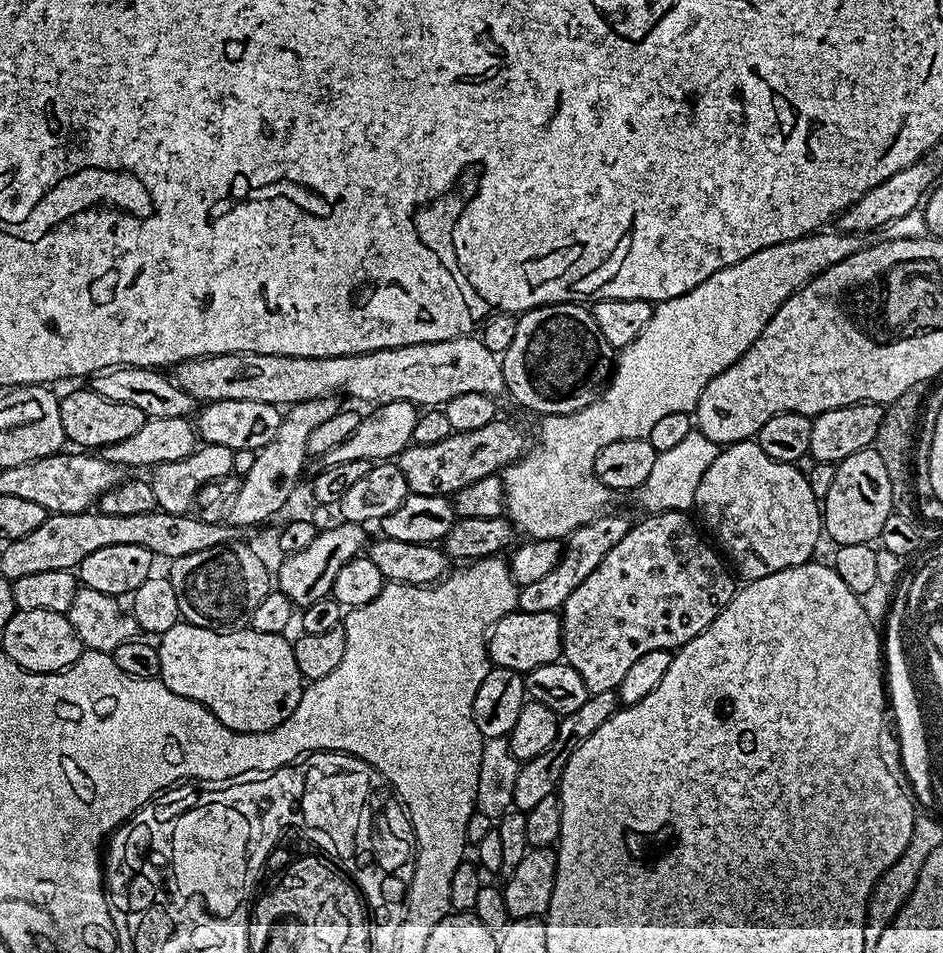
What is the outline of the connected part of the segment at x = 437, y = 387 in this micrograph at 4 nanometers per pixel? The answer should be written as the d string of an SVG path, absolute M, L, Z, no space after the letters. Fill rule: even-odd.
M476 334L455 336L442 342L383 348L360 356L275 356L253 352L199 356L175 365L174 379L179 388L198 402L245 400L277 406L319 400L340 391L356 400L372 400L373 405L405 400L417 406L443 406L450 398L458 398L458 394L477 392L496 398L506 388L501 357L486 350Z

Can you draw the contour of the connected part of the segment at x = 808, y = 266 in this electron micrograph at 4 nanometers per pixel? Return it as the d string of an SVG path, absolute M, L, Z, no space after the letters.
M828 230L809 232L796 240L758 250L758 254L750 254L750 258L742 258L742 262L734 262L734 266L718 270L706 278L706 282L694 286L694 290L678 298L659 301L653 307L650 322L646 322L642 334L619 349L600 399L574 414L543 417L539 421L540 441L533 448L531 445L515 464L503 469L506 515L515 531L525 532L525 537L534 540L560 540L567 538L578 526L601 515L607 509L604 507L610 496L609 488L594 474L594 458L602 446L610 446L610 442L619 440L646 438L654 422L659 422L665 414L691 413L706 382L730 367L759 338L769 318L786 298L790 298L797 288L817 276L823 268L837 264L862 247L859 235L839 230L824 231Z

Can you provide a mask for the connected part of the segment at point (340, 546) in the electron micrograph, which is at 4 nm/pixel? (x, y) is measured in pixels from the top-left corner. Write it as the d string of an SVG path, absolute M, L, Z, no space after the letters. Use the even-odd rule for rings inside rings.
M336 522L333 528L328 528L325 532L324 529L317 531L316 537L306 546L306 550L290 552L283 557L280 569L277 572L275 569L274 572L275 587L296 606L318 602L318 598L331 596L334 577L338 574L338 570L350 558L361 555L366 544L364 532L366 532L365 525L347 522Z

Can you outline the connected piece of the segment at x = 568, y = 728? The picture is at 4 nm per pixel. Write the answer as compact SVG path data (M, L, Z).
M615 691L594 692L589 695L586 706L574 710L574 714L559 717L560 725L552 745L546 750L542 750L542 754L538 754L538 758L530 758L519 765L517 777L514 781L512 808L517 812L529 812L534 810L536 803L542 802L542 798L553 795L557 791L560 776L564 772L570 754L574 754L576 747L591 732L598 730L598 726L602 726L602 722L610 719L612 713L617 711L617 708L618 696Z

